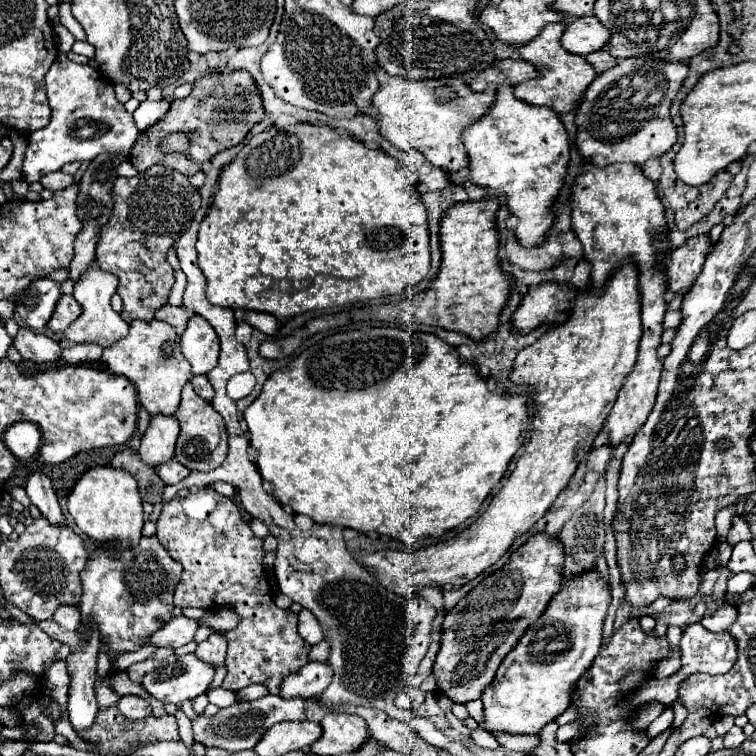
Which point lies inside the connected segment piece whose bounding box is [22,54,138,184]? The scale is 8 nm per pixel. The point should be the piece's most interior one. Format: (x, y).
(87, 120)

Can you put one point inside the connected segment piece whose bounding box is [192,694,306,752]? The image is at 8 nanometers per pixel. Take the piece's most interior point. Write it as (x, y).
(240, 726)

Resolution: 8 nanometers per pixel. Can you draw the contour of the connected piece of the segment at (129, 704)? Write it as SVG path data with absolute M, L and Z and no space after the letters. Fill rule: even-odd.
M122 696L116 706L118 706L120 714L124 714L128 720L142 720L152 714L150 704L142 698L136 698L136 696Z

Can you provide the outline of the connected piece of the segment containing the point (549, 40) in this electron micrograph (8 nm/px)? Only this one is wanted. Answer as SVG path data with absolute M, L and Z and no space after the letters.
M552 22L552 24L546 24L536 38L518 46L520 58L534 64L534 68L538 70L538 78L528 80L528 82L520 82L514 88L516 98L520 98L528 104L536 104L536 106L548 106L558 114L574 110L576 104L580 102L584 90L588 88L588 84L596 78L594 68L586 62L584 56L570 54L568 50L562 48L562 44L560 44L562 32L564 32L564 24L562 22Z

